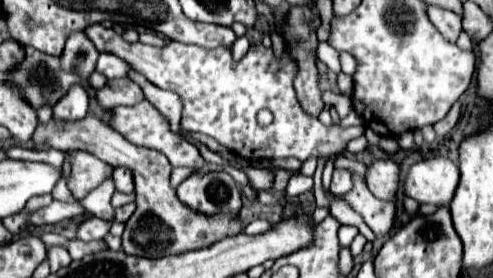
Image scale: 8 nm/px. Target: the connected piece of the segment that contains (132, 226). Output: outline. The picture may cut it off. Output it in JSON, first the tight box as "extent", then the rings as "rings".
{"extent":[33,115,241,257],"rings":[[[87,115],[85,119],[65,125],[49,121],[45,127],[39,123],[37,137],[33,137],[35,143],[47,141],[53,149],[61,151],[87,151],[111,167],[127,167],[133,173],[135,181],[135,203],[137,209],[125,223],[123,231],[123,251],[137,257],[163,257],[163,255],[179,255],[197,247],[207,247],[227,235],[235,235],[241,231],[239,217],[199,217],[199,213],[189,211],[181,201],[177,201],[175,191],[169,187],[169,175],[171,165],[169,159],[163,153],[157,153],[155,149],[141,149],[119,133],[113,133],[105,121],[97,119],[95,115]]]}

